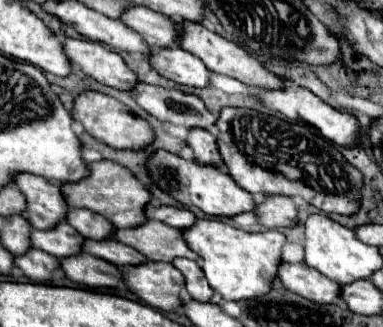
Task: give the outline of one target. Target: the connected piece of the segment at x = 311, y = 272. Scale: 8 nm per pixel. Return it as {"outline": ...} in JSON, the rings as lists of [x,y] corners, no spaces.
{"outline":[[[282,262],[278,278],[290,292],[296,292],[310,302],[336,304],[340,300],[340,284],[306,264]]]}

